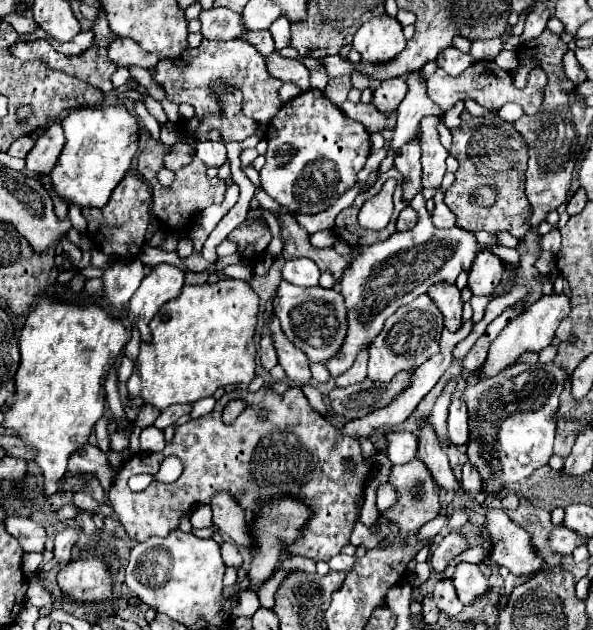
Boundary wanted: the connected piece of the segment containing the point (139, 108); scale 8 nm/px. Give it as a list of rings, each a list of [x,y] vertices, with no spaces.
[[[134,102],[134,113],[139,118],[143,127],[151,134],[155,139],[160,141],[160,125],[157,120],[148,112],[145,105],[142,102]]]

